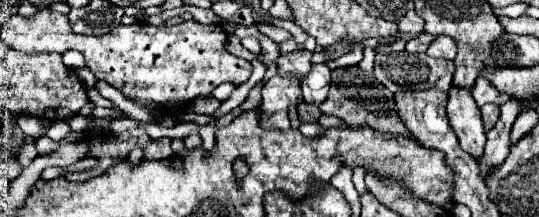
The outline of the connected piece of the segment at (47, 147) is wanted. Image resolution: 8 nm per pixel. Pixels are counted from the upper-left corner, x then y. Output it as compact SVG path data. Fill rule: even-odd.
M41 135L41 137L37 137L35 145L37 145L37 151L39 151L39 155L51 153L51 151L55 151L55 149L59 147L59 143L57 143L57 141L51 141L47 135Z

